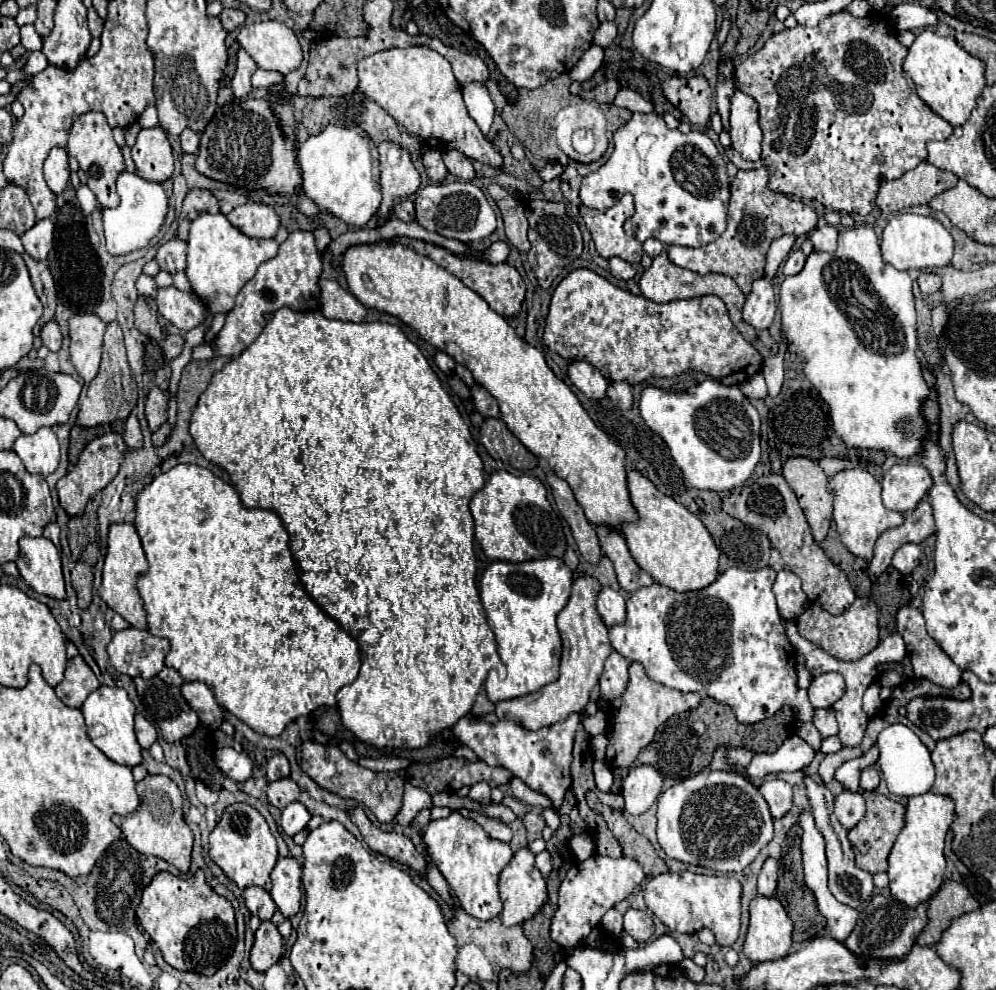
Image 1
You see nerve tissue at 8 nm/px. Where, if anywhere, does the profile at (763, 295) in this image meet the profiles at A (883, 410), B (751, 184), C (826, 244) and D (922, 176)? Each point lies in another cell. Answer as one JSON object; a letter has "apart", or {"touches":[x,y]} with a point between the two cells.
{"A":{"touches":[777,300]},"B":{"touches":[751,284]},"C":"apart","D":"apart"}

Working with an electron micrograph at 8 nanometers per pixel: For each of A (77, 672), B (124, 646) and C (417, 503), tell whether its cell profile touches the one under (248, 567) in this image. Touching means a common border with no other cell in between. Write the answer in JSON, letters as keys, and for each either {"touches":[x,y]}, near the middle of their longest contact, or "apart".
{"A":"apart","B":{"touches":[167,640]},"C":{"touches":[303,585]}}

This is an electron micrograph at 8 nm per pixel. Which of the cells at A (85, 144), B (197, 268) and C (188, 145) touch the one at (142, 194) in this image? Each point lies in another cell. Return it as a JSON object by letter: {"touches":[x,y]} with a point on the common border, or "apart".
{"A":{"touches":[116,191]},"B":"apart","C":"apart"}

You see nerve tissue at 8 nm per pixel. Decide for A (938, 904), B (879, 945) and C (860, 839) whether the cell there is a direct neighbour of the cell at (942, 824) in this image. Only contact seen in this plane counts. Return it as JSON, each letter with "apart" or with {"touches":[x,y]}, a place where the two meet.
{"A":{"touches":[935,891]},"B":{"touches":[906,904]},"C":{"touches":[895,839]}}

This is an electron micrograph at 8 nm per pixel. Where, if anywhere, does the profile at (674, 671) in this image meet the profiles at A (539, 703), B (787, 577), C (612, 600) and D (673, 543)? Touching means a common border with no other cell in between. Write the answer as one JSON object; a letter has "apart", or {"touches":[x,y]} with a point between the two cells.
{"A":{"touches":[609,639]},"B":{"touches":[775,598]},"C":{"touches":[625,616]},"D":{"touches":[687,591]}}

